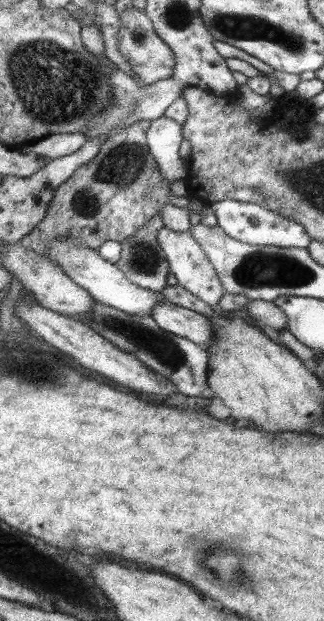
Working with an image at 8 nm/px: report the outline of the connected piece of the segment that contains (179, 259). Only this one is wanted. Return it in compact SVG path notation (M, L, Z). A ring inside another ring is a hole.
M161 227L157 230L156 240L160 250L164 253L170 272L173 273L177 280L177 284L183 286L191 295L206 303L211 309L219 311L219 300L224 294L223 286L219 281L213 264L197 241L191 237L188 230L174 232Z

